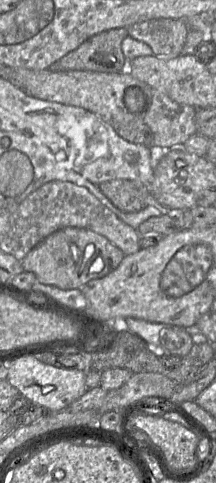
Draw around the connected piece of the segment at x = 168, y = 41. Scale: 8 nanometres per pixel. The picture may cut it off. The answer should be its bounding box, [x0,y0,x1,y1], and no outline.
[127,19,189,58]

